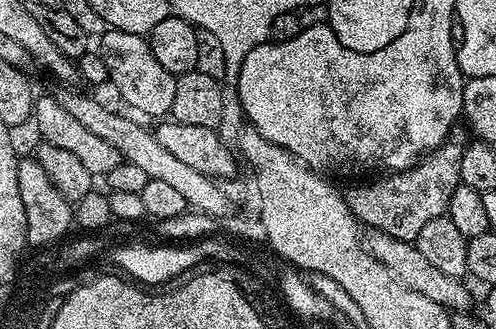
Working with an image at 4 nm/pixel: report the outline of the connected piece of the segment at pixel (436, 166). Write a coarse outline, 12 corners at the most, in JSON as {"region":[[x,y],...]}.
{"region":[[459,129],[346,192],[356,220],[414,241],[460,184]]}

